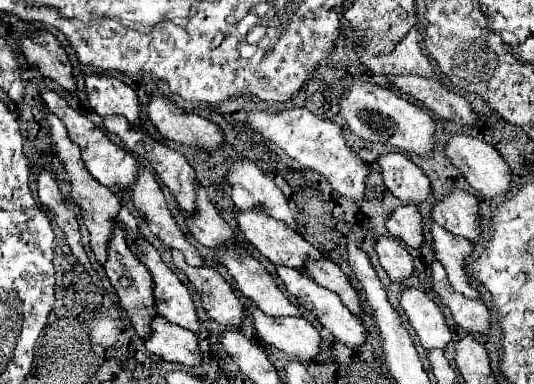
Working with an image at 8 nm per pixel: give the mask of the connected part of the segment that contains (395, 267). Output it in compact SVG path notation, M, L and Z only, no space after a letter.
M379 236L375 244L381 266L393 282L403 282L413 274L413 258L393 236Z

